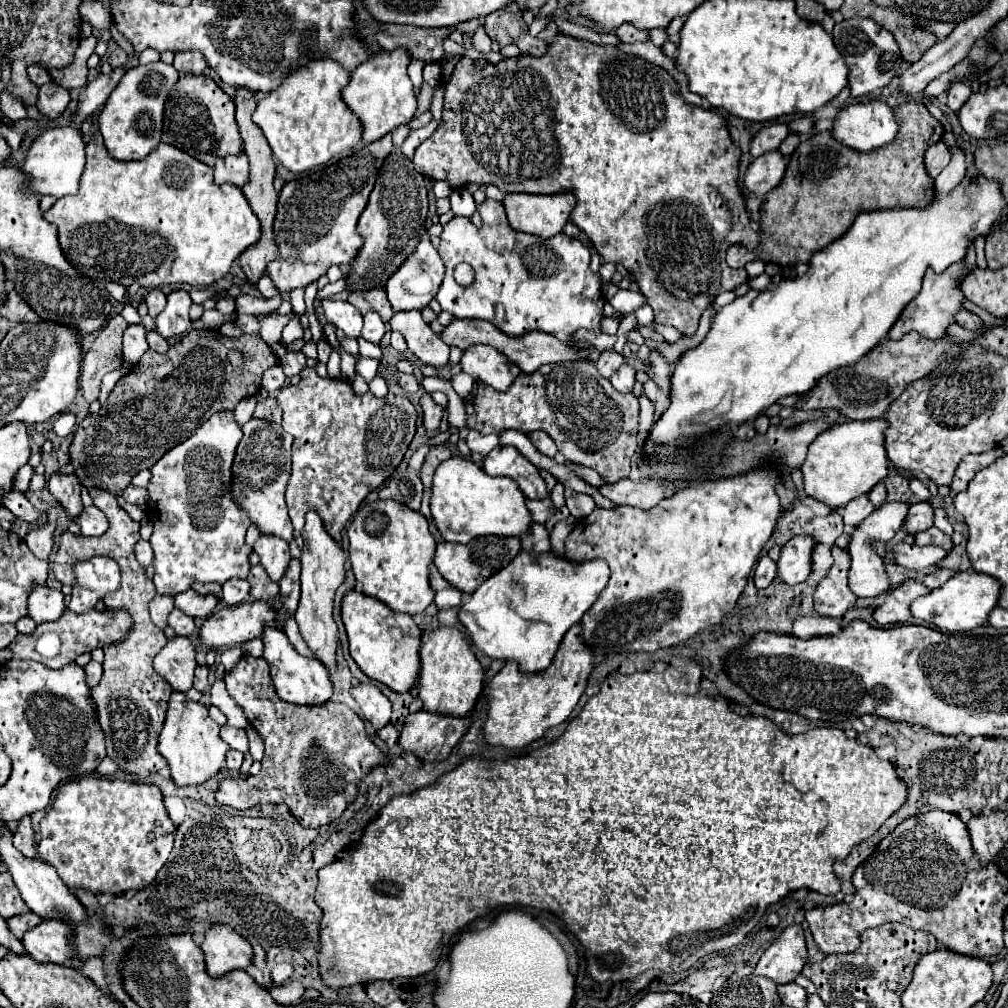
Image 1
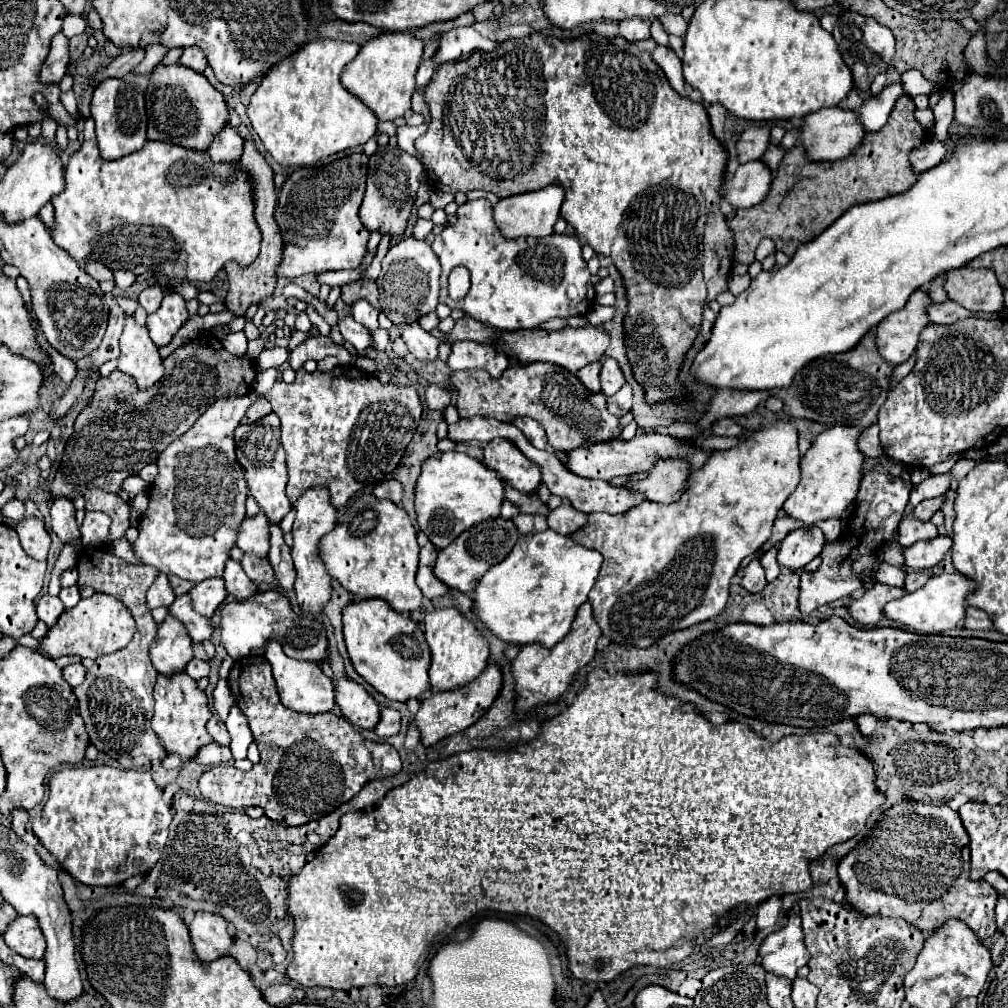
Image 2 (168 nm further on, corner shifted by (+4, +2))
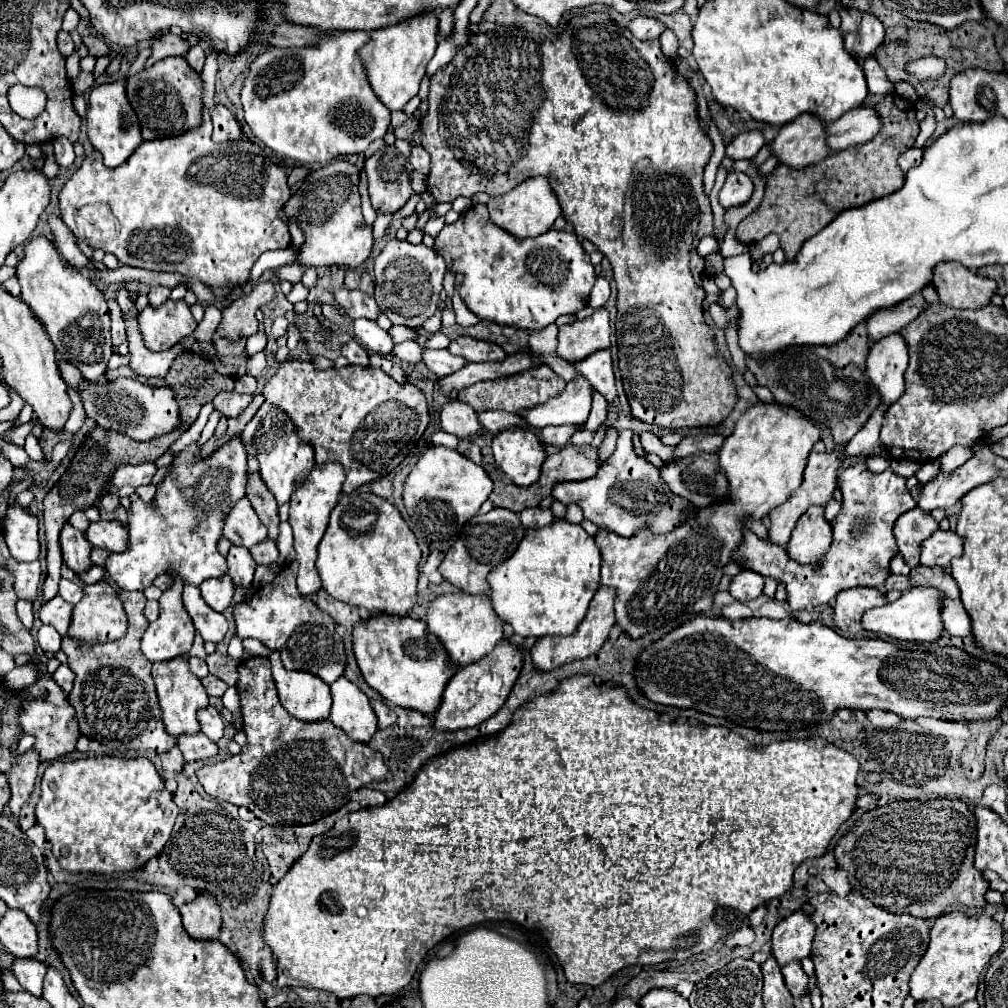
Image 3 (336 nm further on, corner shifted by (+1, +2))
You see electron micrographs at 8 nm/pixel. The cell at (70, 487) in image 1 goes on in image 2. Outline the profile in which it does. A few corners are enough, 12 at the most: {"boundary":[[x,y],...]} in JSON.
{"boundary":[[53,499],[51,525],[63,543],[79,537],[71,499]]}

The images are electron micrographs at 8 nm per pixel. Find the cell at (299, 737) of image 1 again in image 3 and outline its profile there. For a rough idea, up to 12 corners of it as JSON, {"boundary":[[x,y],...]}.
{"boundary":[[266,657],[236,687],[248,743],[196,771],[268,825],[308,825],[384,781],[378,751],[278,701]]}

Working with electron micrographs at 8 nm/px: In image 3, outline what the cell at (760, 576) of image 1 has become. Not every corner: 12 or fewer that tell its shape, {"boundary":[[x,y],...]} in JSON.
{"boundary":[[754,571],[732,577],[730,595],[742,603],[760,597],[764,577]]}

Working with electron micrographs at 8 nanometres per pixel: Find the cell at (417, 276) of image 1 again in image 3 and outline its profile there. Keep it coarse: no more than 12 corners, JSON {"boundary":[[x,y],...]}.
{"boundary":[[392,239],[374,261],[376,303],[392,325],[438,309],[444,259]]}

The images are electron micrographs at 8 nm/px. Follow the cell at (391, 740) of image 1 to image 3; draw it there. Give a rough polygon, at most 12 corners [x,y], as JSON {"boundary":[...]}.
{"boundary":[[378,699],[370,705],[378,717],[378,727],[390,727],[396,713]]}

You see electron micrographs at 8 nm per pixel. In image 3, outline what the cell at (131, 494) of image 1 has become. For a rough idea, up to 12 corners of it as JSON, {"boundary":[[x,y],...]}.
{"boundary":[[154,463],[120,465],[112,473],[114,487],[148,485]]}

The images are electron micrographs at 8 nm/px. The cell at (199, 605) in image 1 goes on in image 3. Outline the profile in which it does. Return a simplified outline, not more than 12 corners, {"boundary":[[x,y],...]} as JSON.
{"boundary":[[230,575],[200,585],[202,599],[222,613],[234,595]]}

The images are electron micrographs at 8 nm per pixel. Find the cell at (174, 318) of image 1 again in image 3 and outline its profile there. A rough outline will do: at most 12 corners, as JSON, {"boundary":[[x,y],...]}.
{"boundary":[[184,299],[138,313],[150,351],[192,335],[196,319]]}

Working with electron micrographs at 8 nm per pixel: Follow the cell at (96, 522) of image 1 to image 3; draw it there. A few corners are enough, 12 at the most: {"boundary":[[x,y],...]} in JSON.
{"boundary":[[96,521],[86,529],[90,545],[110,553],[128,547],[122,521]]}

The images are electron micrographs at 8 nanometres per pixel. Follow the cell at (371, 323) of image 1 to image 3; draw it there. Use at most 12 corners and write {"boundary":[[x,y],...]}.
{"boundary":[[334,287],[338,309],[350,319],[376,321],[380,307],[372,295]]}

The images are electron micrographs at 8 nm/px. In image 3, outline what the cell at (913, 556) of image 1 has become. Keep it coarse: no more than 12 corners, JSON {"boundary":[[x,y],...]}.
{"boundary":[[934,531],[922,543],[920,565],[948,567],[962,555],[956,531]]}

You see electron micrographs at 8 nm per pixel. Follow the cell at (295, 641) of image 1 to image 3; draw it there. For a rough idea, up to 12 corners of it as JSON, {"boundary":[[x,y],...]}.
{"boundary":[[346,677],[330,685],[330,721],[368,743],[376,715]]}

